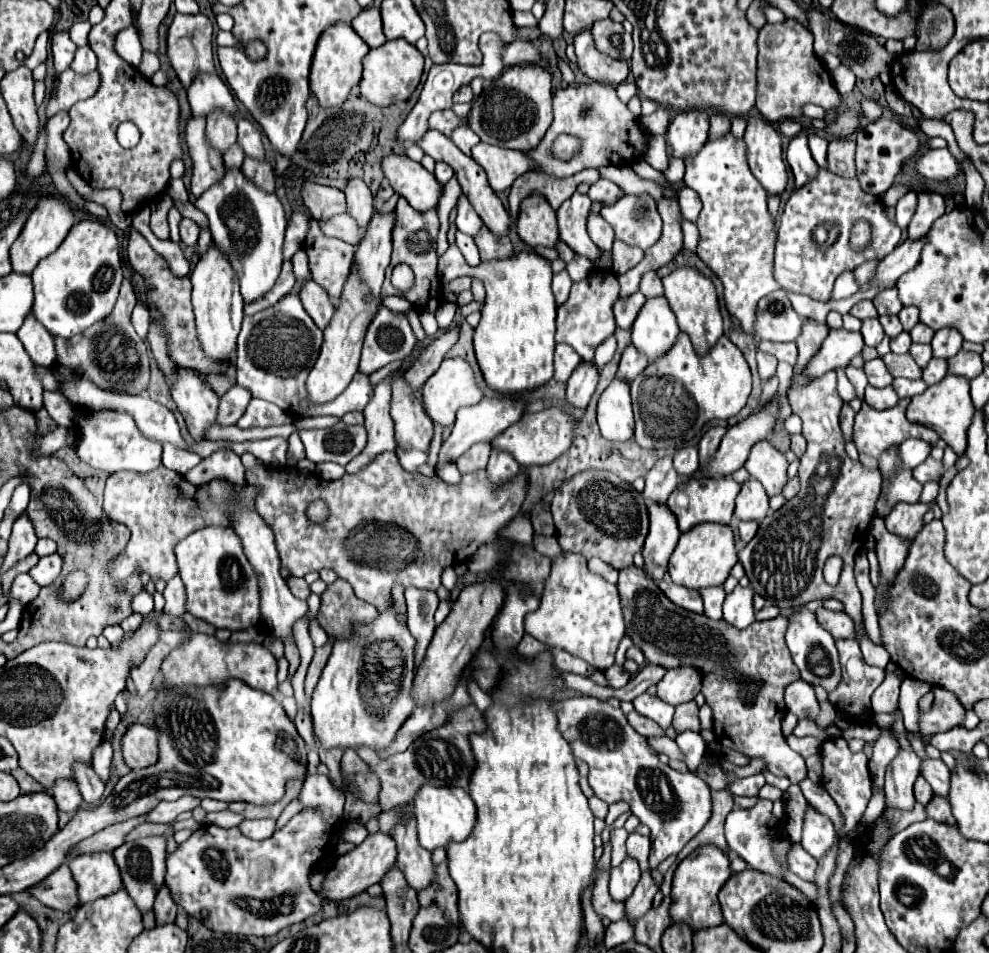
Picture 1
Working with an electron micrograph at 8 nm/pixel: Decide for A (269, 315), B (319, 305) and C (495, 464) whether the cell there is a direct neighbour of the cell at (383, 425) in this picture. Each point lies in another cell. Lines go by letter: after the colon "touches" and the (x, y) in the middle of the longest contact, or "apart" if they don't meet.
A: touches (369, 399)
B: apart
C: apart

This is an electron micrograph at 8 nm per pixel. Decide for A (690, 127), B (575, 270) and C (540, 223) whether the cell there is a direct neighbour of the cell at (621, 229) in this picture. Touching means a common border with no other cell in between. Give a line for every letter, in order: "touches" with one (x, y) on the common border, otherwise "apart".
A: apart
B: apart
C: apart

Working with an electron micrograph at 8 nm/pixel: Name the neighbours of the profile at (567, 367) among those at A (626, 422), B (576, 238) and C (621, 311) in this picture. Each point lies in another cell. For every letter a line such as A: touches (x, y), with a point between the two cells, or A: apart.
A: apart
B: apart
C: apart

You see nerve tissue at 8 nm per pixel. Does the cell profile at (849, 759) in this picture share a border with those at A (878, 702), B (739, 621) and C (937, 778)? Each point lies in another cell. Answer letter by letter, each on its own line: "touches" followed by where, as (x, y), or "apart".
A: apart
B: apart
C: apart

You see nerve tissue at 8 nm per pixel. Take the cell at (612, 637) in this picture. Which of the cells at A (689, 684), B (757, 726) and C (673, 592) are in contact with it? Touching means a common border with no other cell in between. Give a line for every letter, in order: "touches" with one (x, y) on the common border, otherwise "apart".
A: apart
B: touches (621, 608)
C: apart

